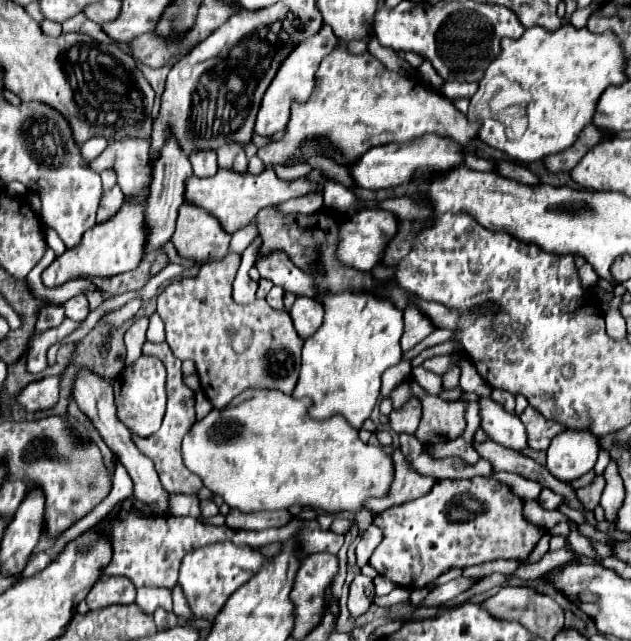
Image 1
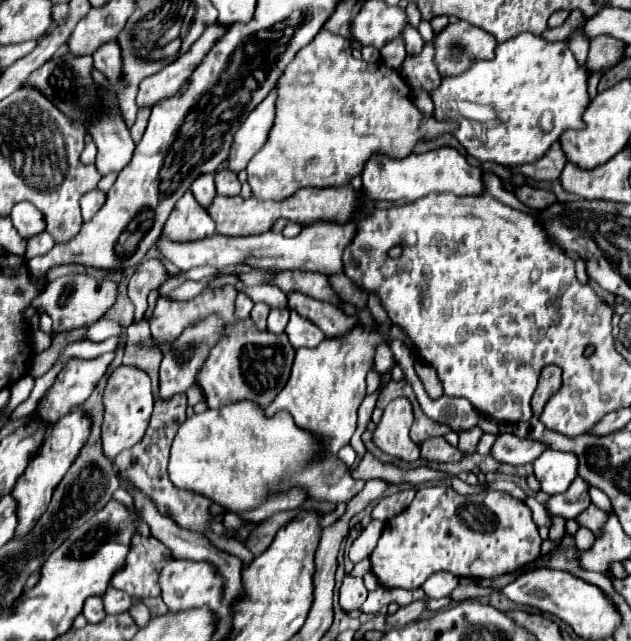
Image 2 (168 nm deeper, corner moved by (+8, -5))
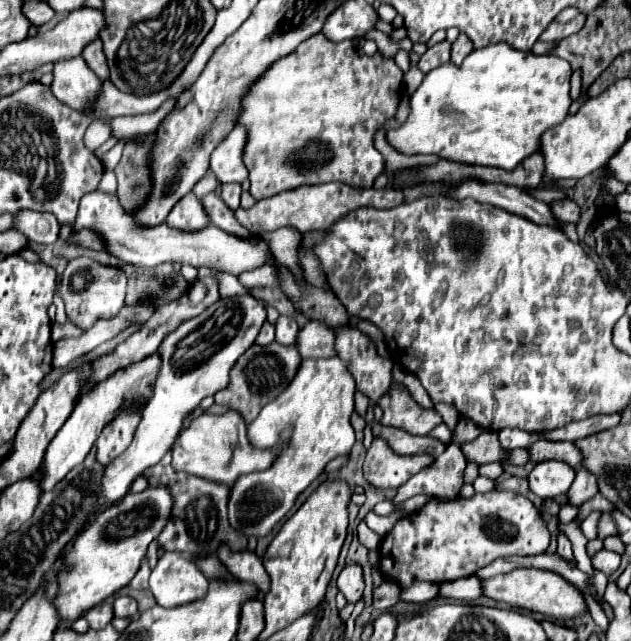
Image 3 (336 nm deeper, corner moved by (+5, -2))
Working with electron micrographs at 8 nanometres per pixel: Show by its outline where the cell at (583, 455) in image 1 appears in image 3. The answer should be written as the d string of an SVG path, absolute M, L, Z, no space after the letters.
M561 461L537 463L535 469L527 477L529 489L543 499L565 495L573 479L575 479L575 471L567 463L561 463Z

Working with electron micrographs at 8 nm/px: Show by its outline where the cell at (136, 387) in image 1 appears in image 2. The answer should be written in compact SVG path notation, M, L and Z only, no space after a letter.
M118 366L104 388L104 420L102 420L102 448L104 454L114 460L122 450L132 448L146 434L146 426L150 424L152 406L150 406L152 390L150 376L136 366Z

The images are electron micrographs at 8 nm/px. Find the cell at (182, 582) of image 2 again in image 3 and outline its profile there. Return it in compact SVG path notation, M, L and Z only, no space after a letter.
M163 553L151 571L149 589L161 607L179 607L205 597L209 579L181 553Z

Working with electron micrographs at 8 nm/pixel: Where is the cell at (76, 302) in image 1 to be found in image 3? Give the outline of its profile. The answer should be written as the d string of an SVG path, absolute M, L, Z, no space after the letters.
M77 257L77 259L69 261L61 279L63 279L61 281L61 297L65 301L67 319L83 331L91 329L95 325L95 321L99 321L99 319L115 317L119 313L119 309L123 307L127 277L121 269L115 271L115 267L101 265L89 257Z

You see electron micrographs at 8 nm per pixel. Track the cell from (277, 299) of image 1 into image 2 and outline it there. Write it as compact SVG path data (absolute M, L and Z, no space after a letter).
M272 308L270 314L268 314L268 330L274 332L274 334L282 334L286 324L288 324L288 314L290 310L288 308Z

